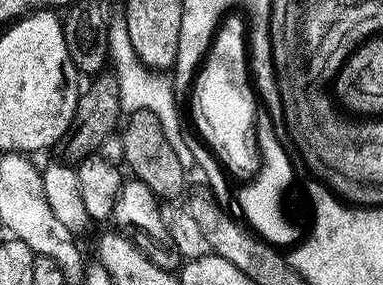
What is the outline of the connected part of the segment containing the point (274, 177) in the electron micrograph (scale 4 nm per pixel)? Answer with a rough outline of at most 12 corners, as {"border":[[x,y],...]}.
{"border":[[265,109],[256,112],[260,170],[239,193],[246,224],[266,243],[301,234],[281,211],[289,157]]}

